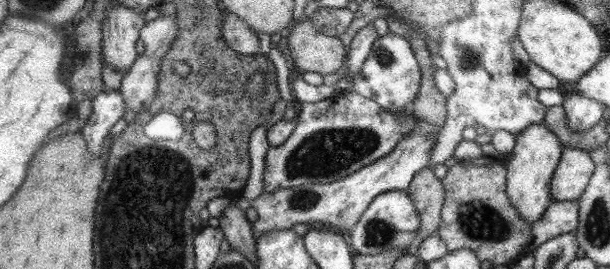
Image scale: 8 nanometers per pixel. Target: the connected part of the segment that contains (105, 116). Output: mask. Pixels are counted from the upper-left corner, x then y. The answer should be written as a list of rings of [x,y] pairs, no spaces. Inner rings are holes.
[[[105,86],[92,97],[90,105],[91,112],[82,129],[88,151],[97,155],[103,139],[109,137],[111,126],[117,119],[125,117],[124,103],[118,91],[112,92]]]

